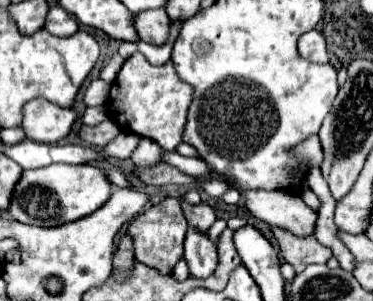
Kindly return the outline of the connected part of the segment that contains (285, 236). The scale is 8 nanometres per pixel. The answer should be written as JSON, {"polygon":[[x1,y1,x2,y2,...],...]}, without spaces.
{"polygon":[[270,226,270,230,274,232,274,238,278,240,282,258,288,264,292,264,296,274,302,272,310,264,328,262,328,258,332,256,332,250,328,246,322,246,316,240,314,232,308,236,296,236,296,234,290,234,288,230,278,228,278,226]]}

